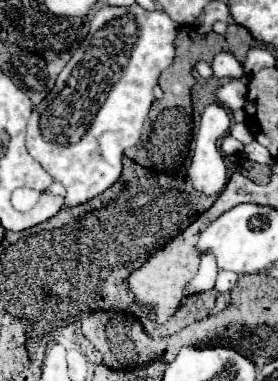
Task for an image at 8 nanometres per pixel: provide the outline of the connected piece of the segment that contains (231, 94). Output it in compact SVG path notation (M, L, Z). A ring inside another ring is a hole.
M231 79L229 83L225 83L219 91L217 91L217 97L219 97L219 103L225 105L229 111L235 111L239 107L245 105L245 99L247 99L247 87L241 85L239 79Z

